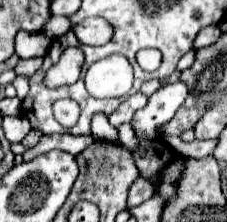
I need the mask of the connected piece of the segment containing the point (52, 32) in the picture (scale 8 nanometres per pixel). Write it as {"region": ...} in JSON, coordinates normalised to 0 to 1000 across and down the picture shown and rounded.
{"region":[[[233,72],[225,99],[207,99],[198,162],[251,171],[269,153],[295,153],[304,135],[322,135],[322,108],[313,108],[313,90],[295,90],[295,72]]]}

